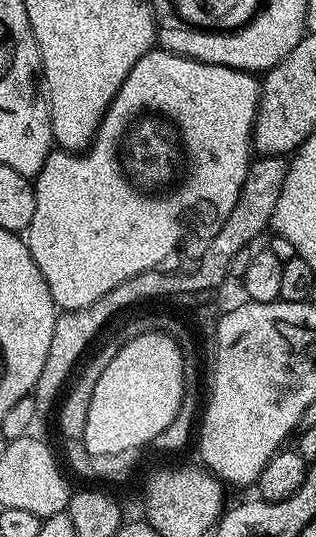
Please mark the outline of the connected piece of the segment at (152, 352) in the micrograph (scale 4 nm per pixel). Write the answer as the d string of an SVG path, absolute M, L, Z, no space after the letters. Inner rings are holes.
M163 332L138 336L121 347L114 360L106 364L94 392L90 396L90 408L86 412L86 424L82 445L89 455L106 452L123 452L127 447L139 451L144 445L155 443L164 428L175 418L183 396L183 358L179 344Z

